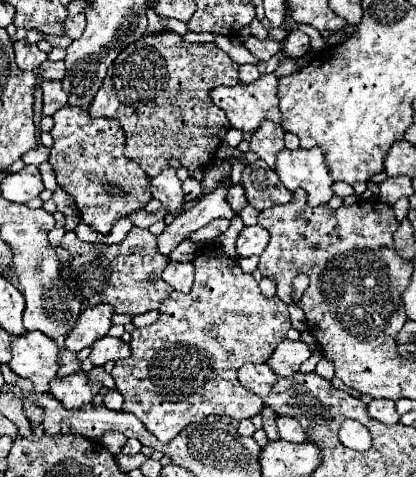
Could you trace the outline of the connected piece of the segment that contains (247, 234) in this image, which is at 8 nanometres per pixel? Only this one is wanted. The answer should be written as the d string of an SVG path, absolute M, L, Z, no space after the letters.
M250 225L244 227L238 235L236 241L236 253L240 257L252 257L252 255L262 255L270 241L270 233L262 225Z

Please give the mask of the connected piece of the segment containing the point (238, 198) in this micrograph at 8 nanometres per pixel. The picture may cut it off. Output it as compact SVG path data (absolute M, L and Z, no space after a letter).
M232 185L230 189L228 189L228 195L226 195L226 201L230 203L230 207L236 211L236 213L240 213L244 207L246 207L246 195L244 195L244 187L242 185Z

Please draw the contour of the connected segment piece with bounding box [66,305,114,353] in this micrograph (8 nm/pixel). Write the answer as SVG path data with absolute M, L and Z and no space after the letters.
M94 305L82 311L74 333L70 333L66 339L68 349L78 353L80 349L90 347L94 341L102 339L112 327L112 315L114 315L112 305Z

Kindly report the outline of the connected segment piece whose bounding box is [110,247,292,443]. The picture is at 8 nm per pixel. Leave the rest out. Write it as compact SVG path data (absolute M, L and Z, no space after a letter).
M206 247L196 255L192 265L196 267L196 281L192 291L186 295L172 293L168 299L164 299L158 307L158 321L144 329L134 329L130 341L132 355L128 359L116 361L110 373L116 381L116 389L124 397L124 411L136 415L146 431L162 443L170 443L188 425L198 423L208 415L242 421L262 411L262 399L252 391L246 391L240 385L236 373L246 363L266 363L292 327L288 305L278 297L264 297L256 279L250 273L242 273L238 259L228 255L224 249Z

